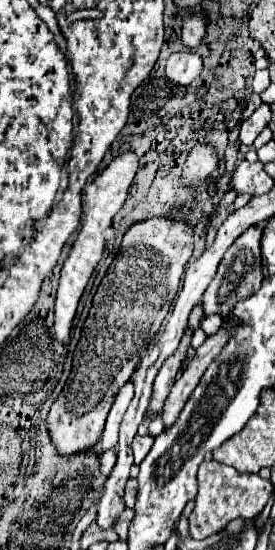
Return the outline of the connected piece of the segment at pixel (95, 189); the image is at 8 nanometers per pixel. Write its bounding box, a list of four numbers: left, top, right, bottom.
[55,153,139,341]

